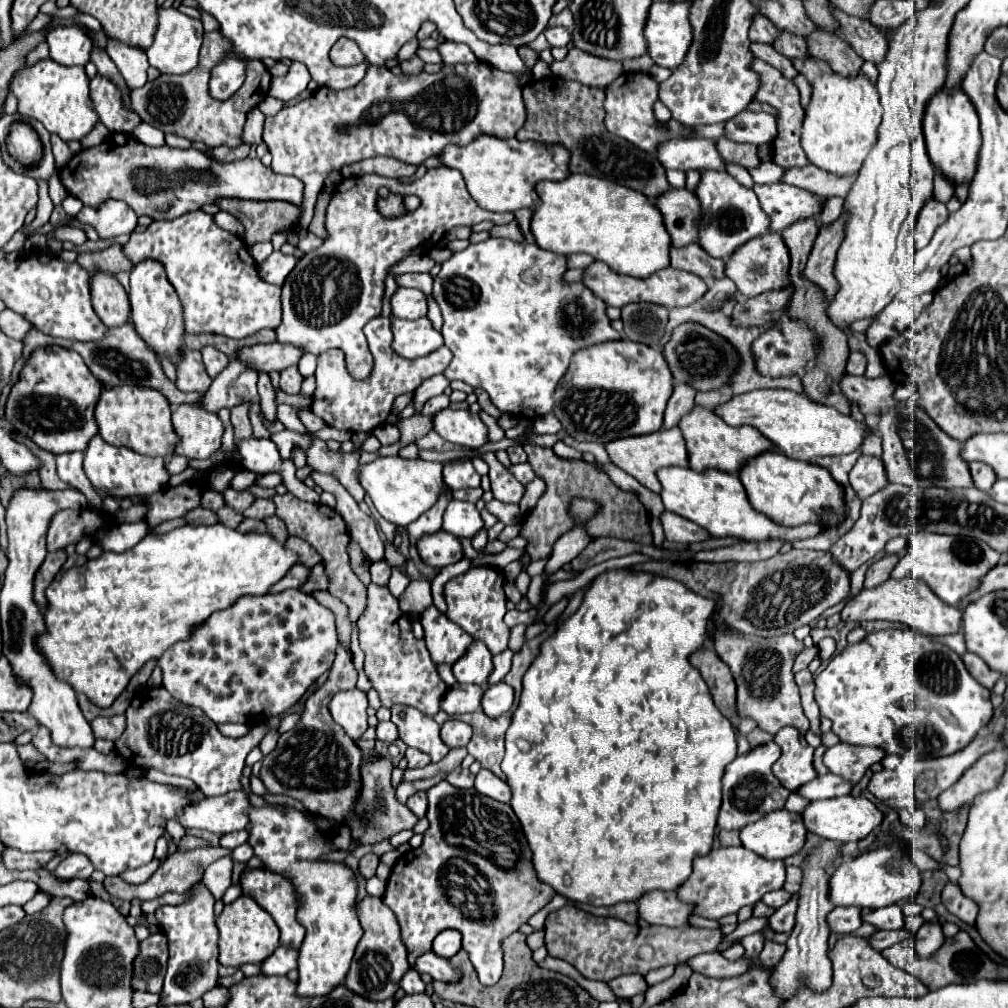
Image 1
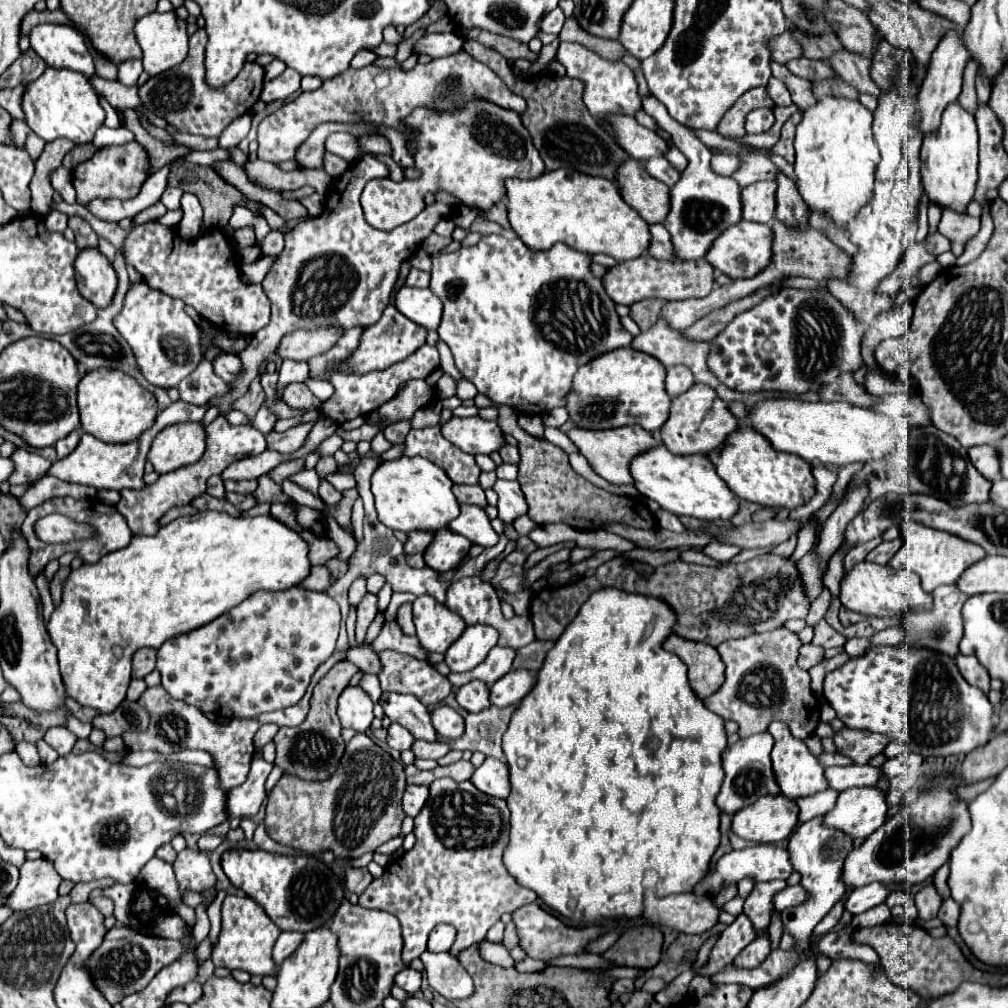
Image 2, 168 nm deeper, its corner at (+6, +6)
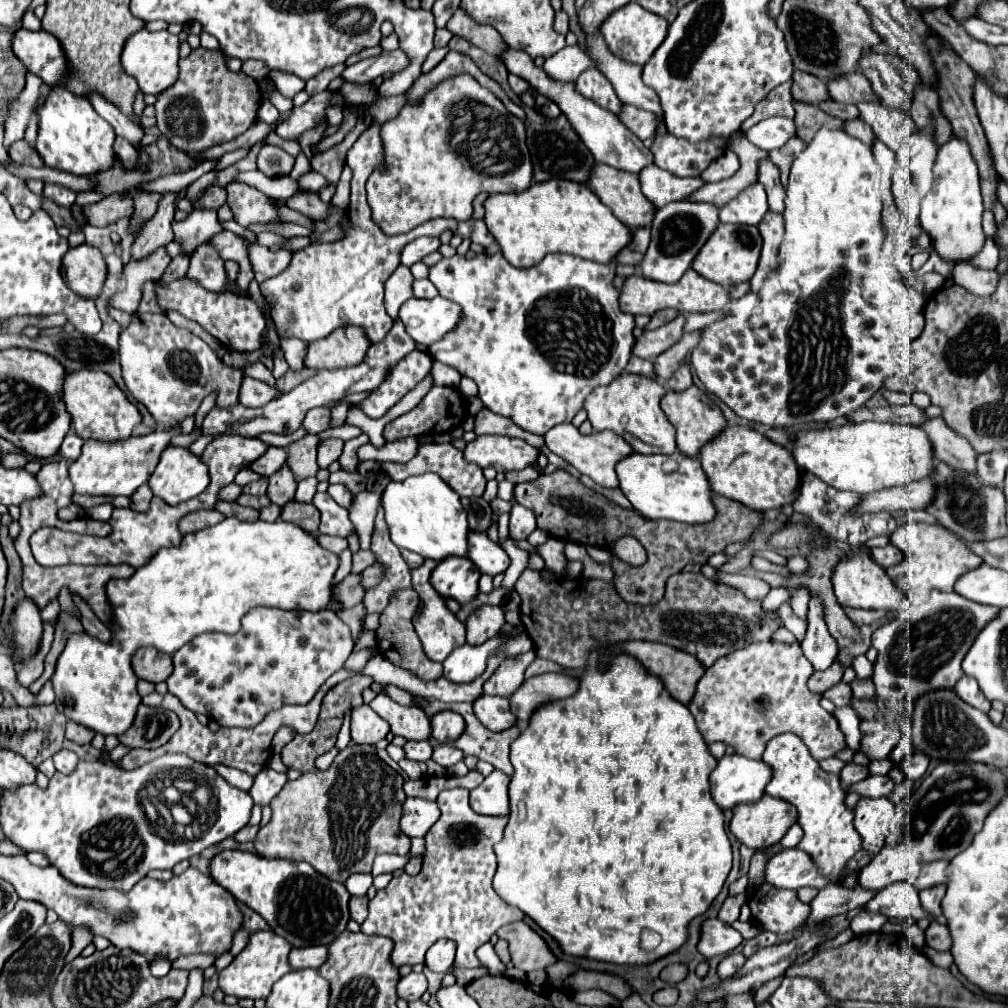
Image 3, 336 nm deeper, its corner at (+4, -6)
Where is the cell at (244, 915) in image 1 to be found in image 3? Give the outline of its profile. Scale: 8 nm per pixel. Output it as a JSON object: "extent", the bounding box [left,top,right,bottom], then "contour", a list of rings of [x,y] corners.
{"extent":[220,931,292,999],"contour":[[[252,931],[248,937],[246,947],[234,957],[234,961],[220,971],[220,989],[226,995],[234,995],[238,999],[250,997],[250,999],[266,999],[272,991],[272,985],[292,971],[288,965],[288,951],[292,949],[290,943],[286,943],[280,935],[274,935],[274,931]]]}

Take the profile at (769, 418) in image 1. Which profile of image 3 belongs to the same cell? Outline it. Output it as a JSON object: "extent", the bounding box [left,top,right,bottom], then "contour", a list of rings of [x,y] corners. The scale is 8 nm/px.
{"extent":[790,423,936,493],"contour":[[[848,423],[840,427],[810,429],[790,439],[790,453],[802,471],[810,471],[824,483],[854,493],[870,493],[882,487],[904,485],[930,478],[936,462],[932,445],[920,427],[904,423]]]}

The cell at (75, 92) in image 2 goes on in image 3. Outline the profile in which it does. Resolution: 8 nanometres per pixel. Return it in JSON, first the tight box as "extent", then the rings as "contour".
{"extent":[36,85,116,175],"contour":[[[64,85],[52,87],[38,109],[36,151],[46,167],[62,169],[72,175],[94,175],[98,171],[104,171],[116,159],[116,153],[112,151],[114,137],[116,133],[112,127],[108,127],[108,121],[92,111],[88,99],[74,95]]]}

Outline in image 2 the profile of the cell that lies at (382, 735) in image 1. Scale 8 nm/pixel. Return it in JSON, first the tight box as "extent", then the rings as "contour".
{"extent":[388,723,416,751],"contour":[[[392,723],[392,725],[390,725],[390,729],[388,729],[388,745],[390,745],[392,749],[406,751],[406,749],[412,747],[414,741],[416,741],[416,739],[414,739],[414,735],[412,735],[408,729],[404,729],[404,727],[398,725],[398,723]]]}

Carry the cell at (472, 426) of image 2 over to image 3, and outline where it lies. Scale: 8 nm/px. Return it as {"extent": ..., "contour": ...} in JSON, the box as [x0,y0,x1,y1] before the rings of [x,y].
{"extent":[464,435,538,471],"contour":[[[478,435],[474,441],[466,443],[464,459],[480,467],[494,467],[496,471],[524,469],[534,463],[538,449],[522,439],[504,435]]]}

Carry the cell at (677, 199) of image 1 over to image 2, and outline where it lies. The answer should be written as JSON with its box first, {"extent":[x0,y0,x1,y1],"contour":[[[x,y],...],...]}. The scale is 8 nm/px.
{"extent":[614,159,670,223],"contour":[[[626,159],[614,177],[622,199],[646,223],[662,223],[670,209],[670,187],[648,175],[644,161]]]}

